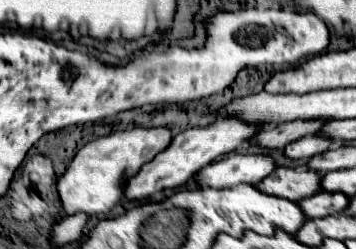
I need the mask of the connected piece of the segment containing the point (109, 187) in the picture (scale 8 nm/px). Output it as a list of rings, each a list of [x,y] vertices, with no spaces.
[[[165,127],[157,129],[129,129],[117,131],[105,137],[97,137],[77,151],[67,171],[57,181],[57,193],[63,205],[63,215],[99,215],[111,211],[121,195],[125,181],[139,171],[143,163],[149,163],[159,151],[171,143],[171,131]]]

